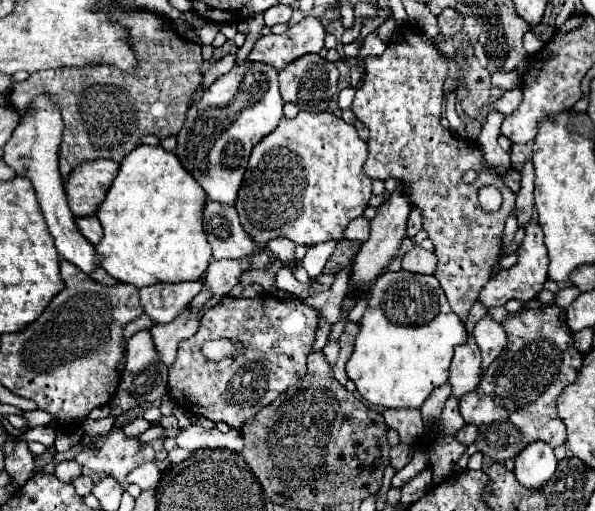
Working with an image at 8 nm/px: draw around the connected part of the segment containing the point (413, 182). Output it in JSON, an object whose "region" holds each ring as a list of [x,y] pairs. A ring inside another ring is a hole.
{"region":[[[410,27],[392,41],[396,47],[386,47],[380,57],[366,57],[364,83],[356,91],[352,111],[370,129],[370,155],[364,163],[364,173],[370,179],[396,179],[402,195],[412,207],[422,211],[424,229],[434,243],[438,267],[434,277],[440,281],[452,311],[464,319],[472,303],[478,299],[480,289],[490,279],[492,265],[502,247],[502,231],[508,213],[514,209],[516,193],[510,191],[502,177],[486,169],[480,147],[454,135],[440,125],[444,77],[448,63],[442,53],[432,47],[432,41]],[[396,53],[404,53],[404,65]],[[474,169],[478,175],[474,183],[464,183],[462,173]],[[482,185],[496,185],[502,191],[502,207],[498,213],[484,213],[478,207],[476,191]]]}

